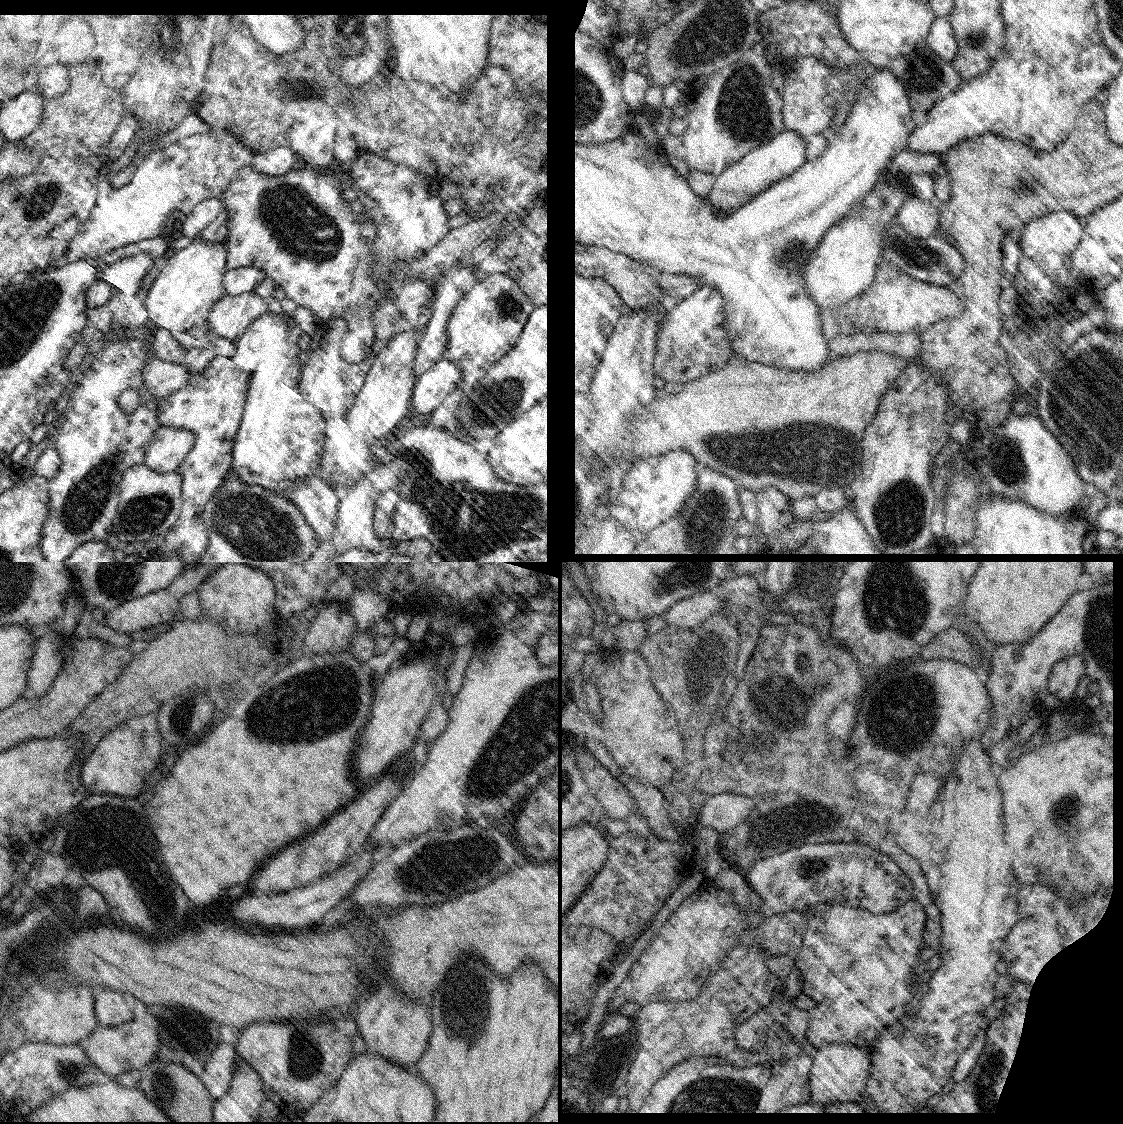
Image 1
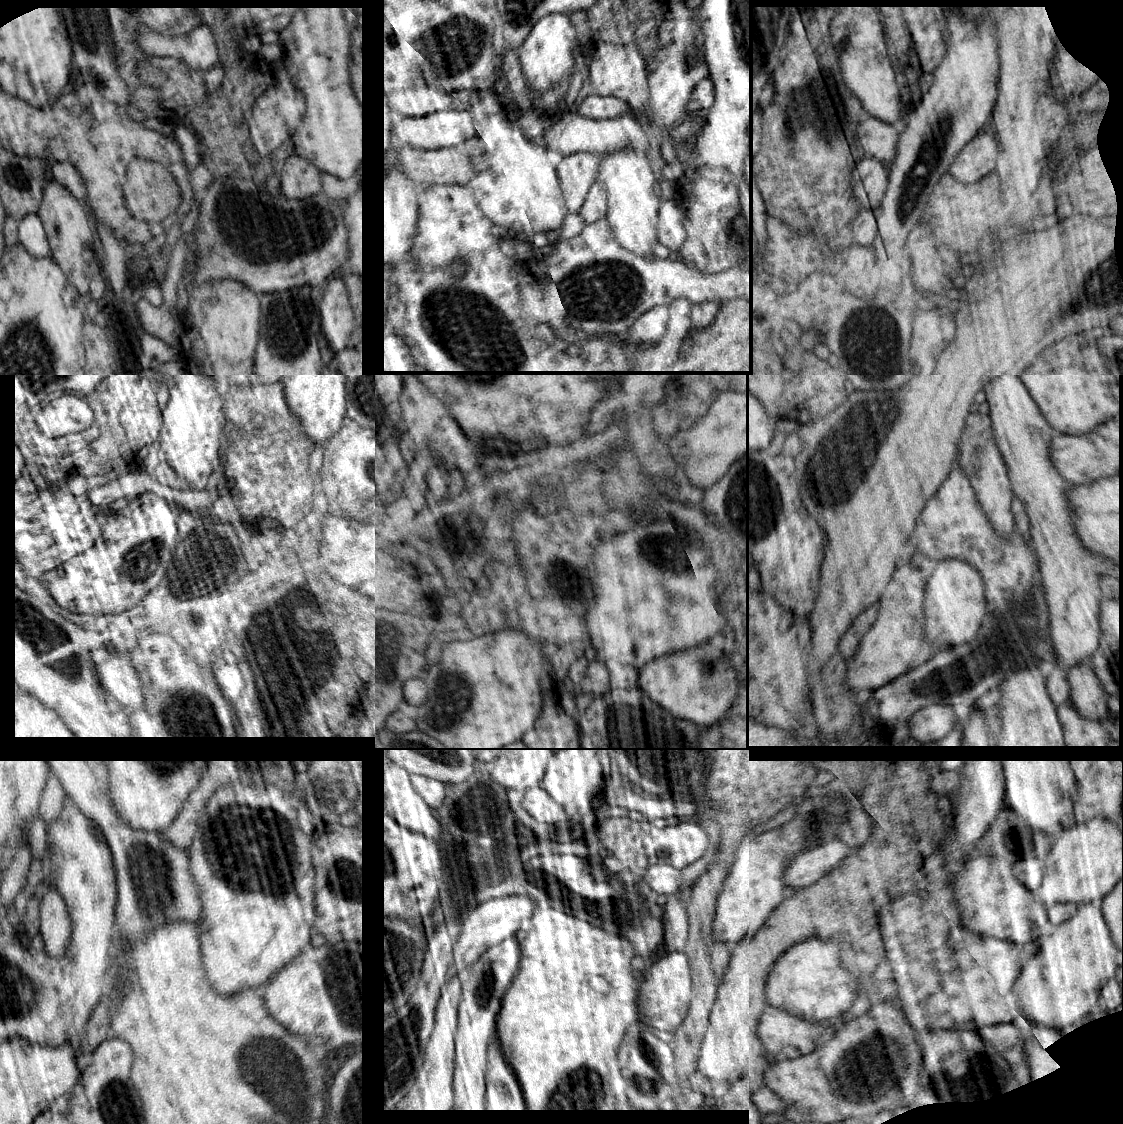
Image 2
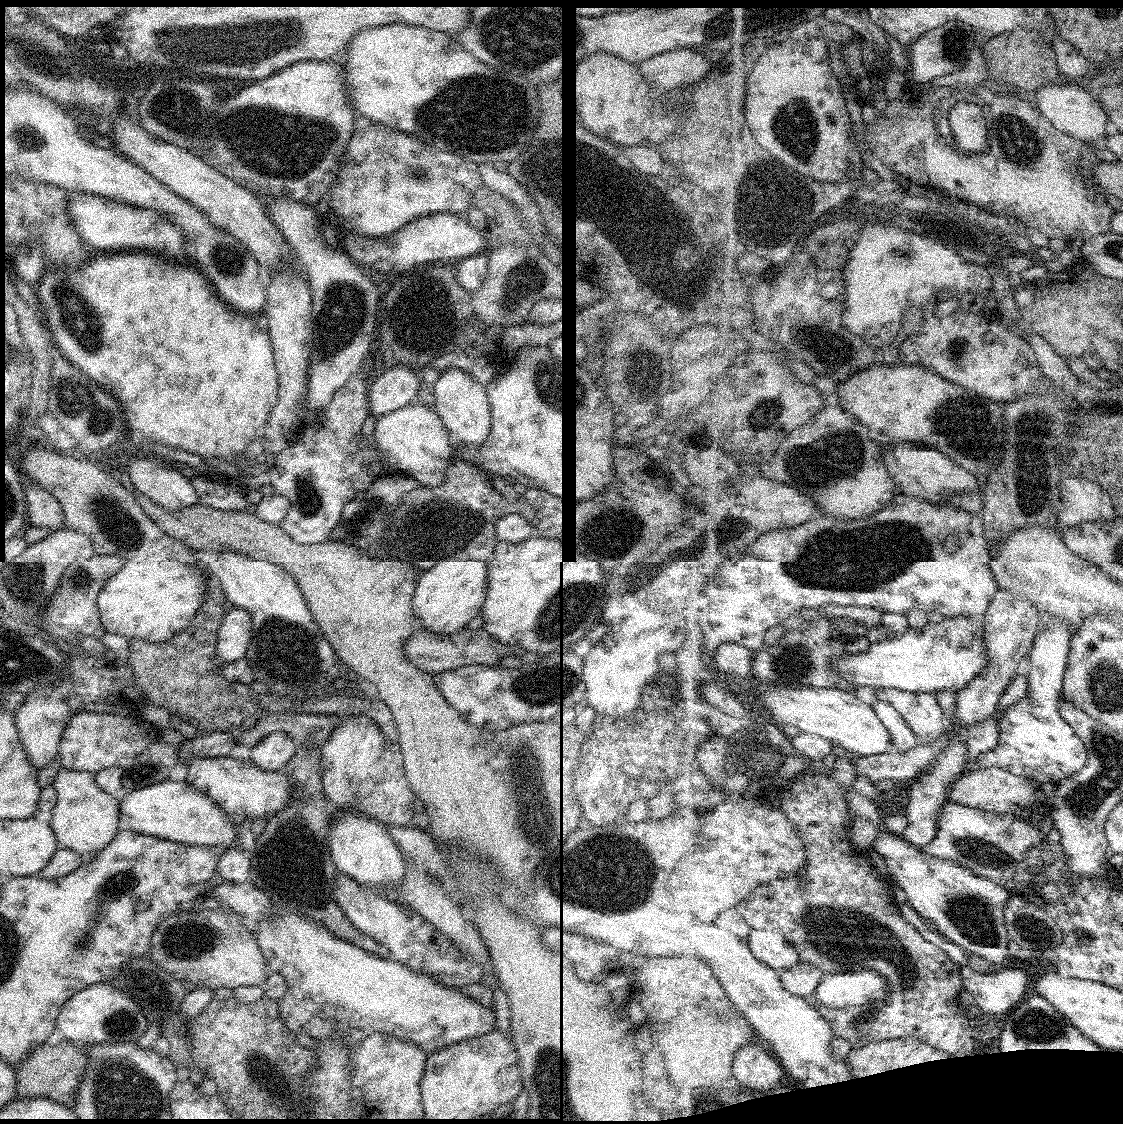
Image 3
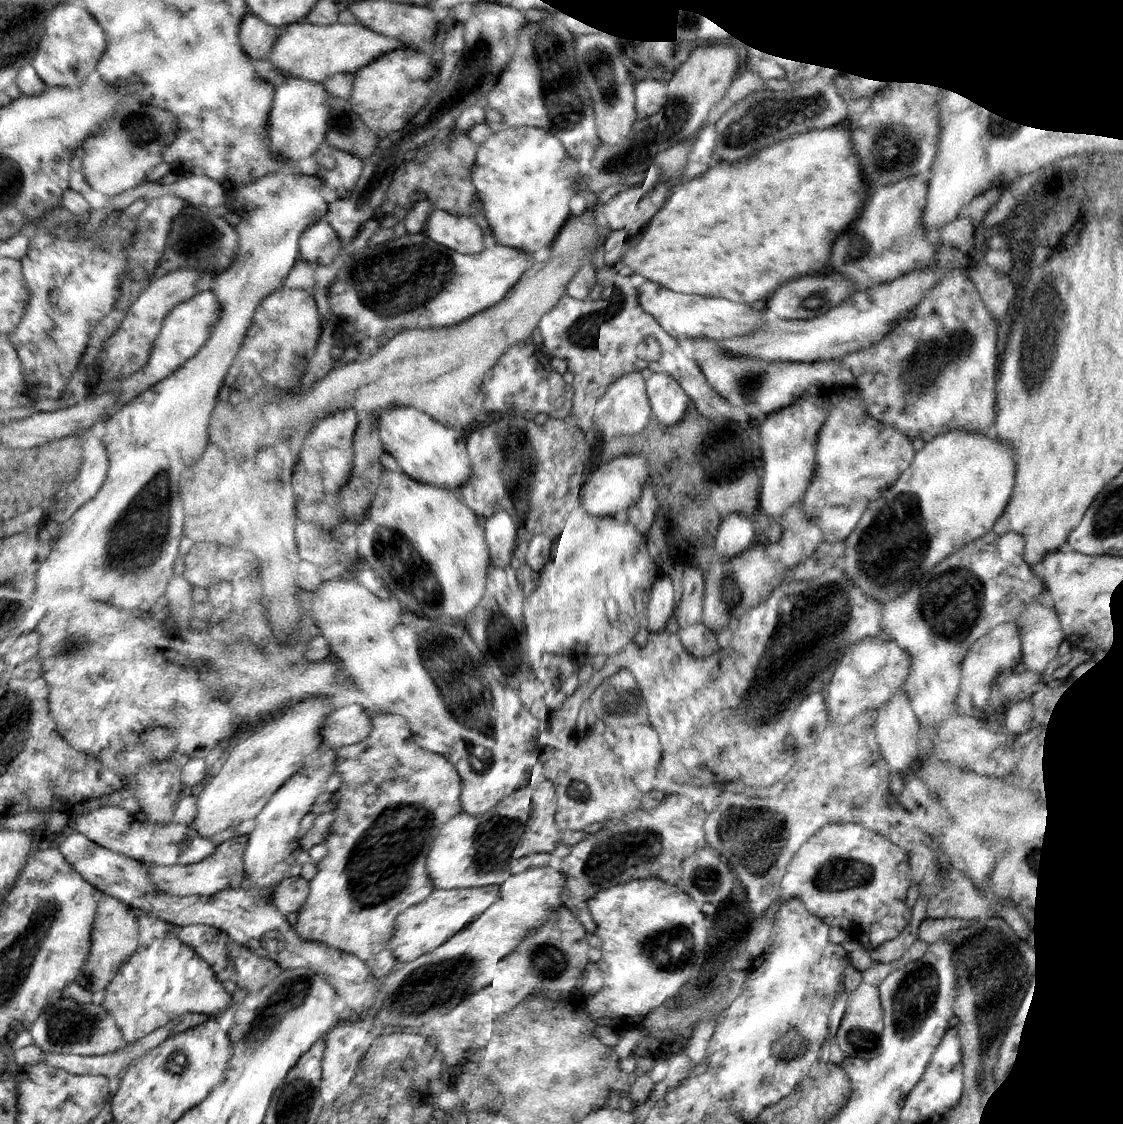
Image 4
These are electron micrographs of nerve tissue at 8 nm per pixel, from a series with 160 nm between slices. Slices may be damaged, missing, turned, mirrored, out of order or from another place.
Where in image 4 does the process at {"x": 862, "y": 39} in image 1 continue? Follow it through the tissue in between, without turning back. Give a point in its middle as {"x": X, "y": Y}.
{"x": 311, "y": 51}

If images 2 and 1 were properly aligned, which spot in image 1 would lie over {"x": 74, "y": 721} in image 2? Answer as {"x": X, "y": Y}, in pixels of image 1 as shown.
{"x": 984, "y": 770}

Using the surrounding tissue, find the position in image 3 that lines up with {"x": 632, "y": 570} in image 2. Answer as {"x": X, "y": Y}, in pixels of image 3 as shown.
{"x": 584, "y": 573}

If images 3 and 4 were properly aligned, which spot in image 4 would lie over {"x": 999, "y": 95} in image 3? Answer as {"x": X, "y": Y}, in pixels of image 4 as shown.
{"x": 807, "y": 1085}

